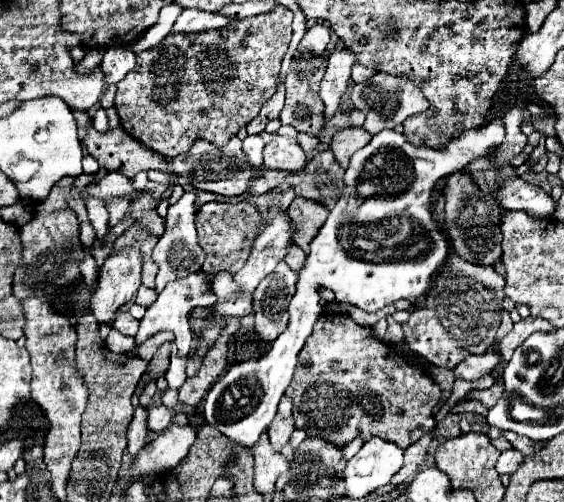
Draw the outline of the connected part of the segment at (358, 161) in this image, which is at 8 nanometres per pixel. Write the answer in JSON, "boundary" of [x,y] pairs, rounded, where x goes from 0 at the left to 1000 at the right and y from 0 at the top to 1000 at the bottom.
{"boundary":[[[876,237],[869,245],[858,245],[855,253],[819,265],[784,297],[734,293],[716,269],[702,261],[677,261],[663,269],[645,297],[628,305],[610,353],[613,376],[599,396],[596,412],[585,420],[578,448],[564,460],[564,472],[557,472],[557,480],[550,484],[550,508],[543,512],[543,528],[532,540],[525,584],[511,604],[511,624],[514,624],[511,655],[457,715],[440,715],[411,727],[376,767],[376,775],[362,795],[365,839],[379,847],[387,859],[394,859],[401,871],[408,871],[415,882],[422,882],[426,894],[447,898],[447,886],[479,851],[479,839],[489,827],[493,799],[504,787],[507,771],[514,767],[518,743],[528,723],[528,703],[543,683],[543,671],[550,671],[553,647],[567,631],[567,604],[564,604],[567,572],[592,580],[596,600],[621,604],[652,624],[663,624],[706,596],[723,596],[727,604],[738,604],[745,592],[752,592],[755,580],[762,576],[766,556],[773,552],[773,544],[780,544],[798,504],[798,480],[791,476],[780,448],[766,440],[766,420],[762,420],[762,384],[773,361],[809,341],[819,341],[840,317],[872,309],[890,285],[894,285],[894,245],[890,237]]]}

